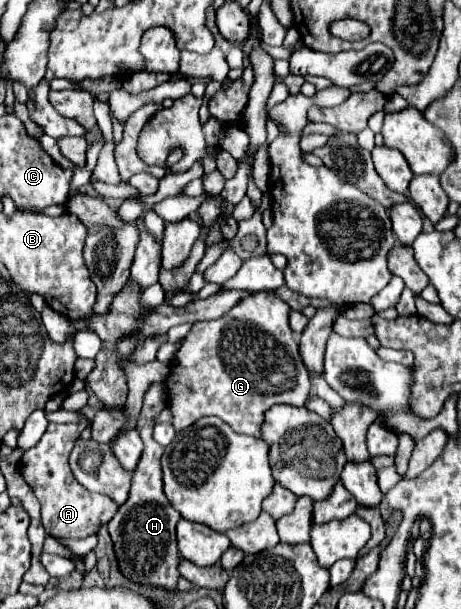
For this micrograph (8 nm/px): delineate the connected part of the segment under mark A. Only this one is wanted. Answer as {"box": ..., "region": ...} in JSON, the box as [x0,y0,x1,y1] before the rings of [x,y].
{"box":[19,412,117,540],"region":[[[79,412],[77,416],[79,420],[71,424],[49,424],[43,438],[33,448],[29,448],[19,462],[19,472],[23,480],[33,488],[35,496],[41,502],[41,520],[45,532],[65,540],[87,538],[91,532],[97,532],[103,524],[107,524],[117,512],[117,504],[113,504],[109,496],[93,494],[81,484],[77,484],[69,468],[69,452],[75,446],[79,434],[89,426],[85,414]]]}

